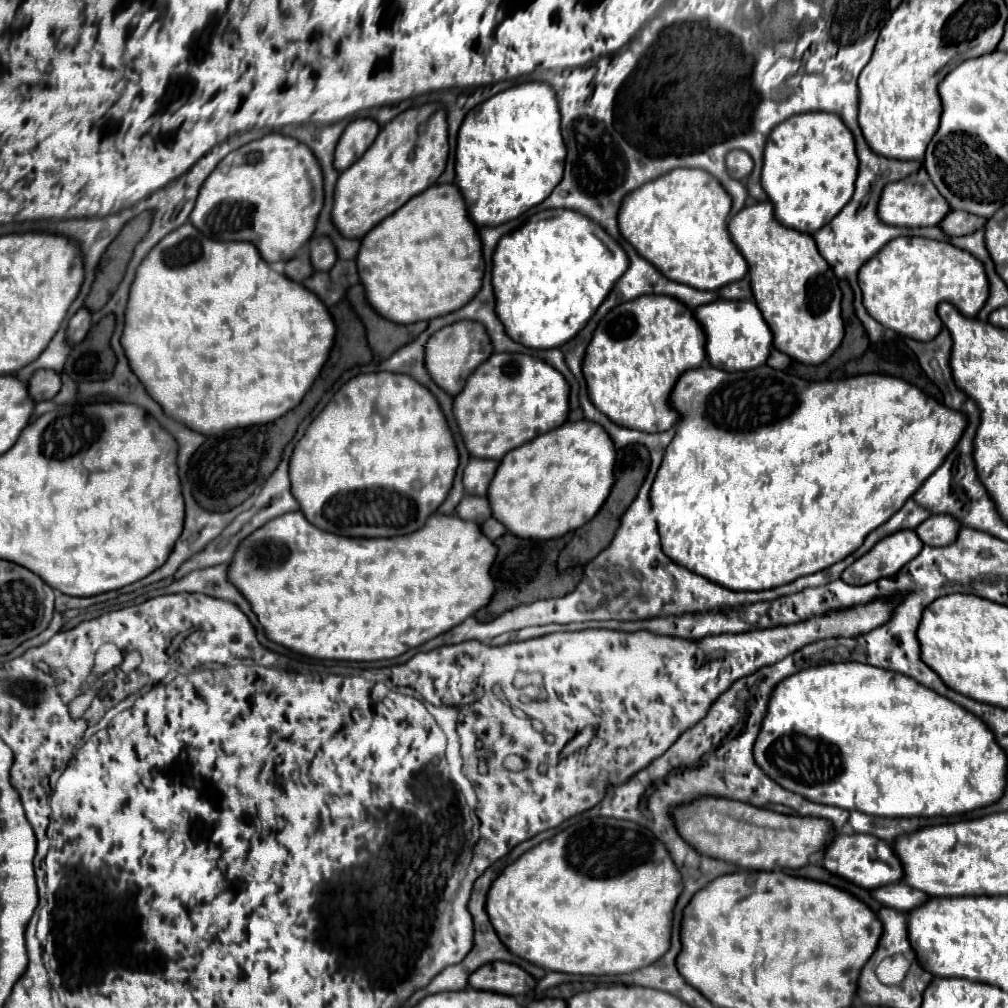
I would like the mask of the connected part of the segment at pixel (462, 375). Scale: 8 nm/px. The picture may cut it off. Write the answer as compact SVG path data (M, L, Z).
M462 320L444 326L436 334L432 334L432 338L424 346L424 366L438 388L442 388L448 396L456 396L462 390L466 378L472 374L472 370L480 366L484 360L488 360L490 354L492 346L482 324Z

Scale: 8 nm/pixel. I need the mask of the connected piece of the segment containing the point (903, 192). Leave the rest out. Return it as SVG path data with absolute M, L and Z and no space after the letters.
M924 168L900 182L888 184L884 188L884 194L880 196L880 206L878 206L878 214L882 222L888 222L892 226L904 226L904 228L936 226L948 214L948 210L950 210L948 202L940 196L936 186L932 186L932 180L928 178Z

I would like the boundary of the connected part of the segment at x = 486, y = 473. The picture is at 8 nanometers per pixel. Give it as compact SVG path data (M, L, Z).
M470 458L468 466L464 468L464 492L472 496L486 496L488 484L498 468L498 462L484 460L484 458Z

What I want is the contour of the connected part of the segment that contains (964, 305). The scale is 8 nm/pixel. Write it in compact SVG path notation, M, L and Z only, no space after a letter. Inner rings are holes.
M896 238L858 270L858 286L866 312L884 328L912 340L932 340L942 322L936 314L940 302L952 302L964 316L976 316L988 298L984 266L968 252L948 242L928 238Z

